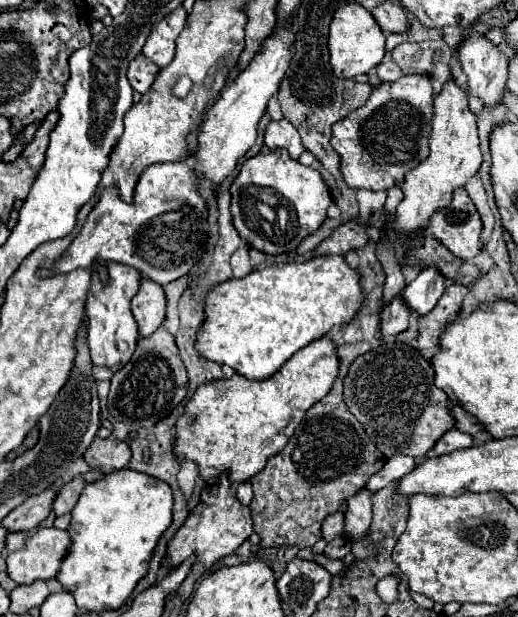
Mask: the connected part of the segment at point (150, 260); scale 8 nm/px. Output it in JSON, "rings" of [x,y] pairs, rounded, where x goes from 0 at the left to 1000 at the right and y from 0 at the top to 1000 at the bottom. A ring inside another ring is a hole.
{"rings":[[[357,263],[292,266],[276,276],[261,301],[257,327],[245,331],[230,321],[234,318],[222,301],[203,305],[137,399],[98,434],[75,434],[71,447],[91,451],[149,434],[172,434],[191,415],[249,428],[303,460],[326,460],[365,444],[392,415],[403,376],[403,344],[396,337],[396,324],[373,311],[365,269]]]}

